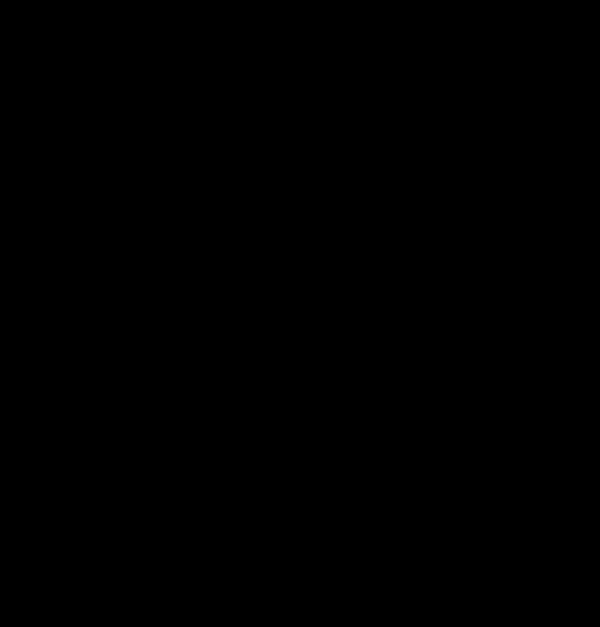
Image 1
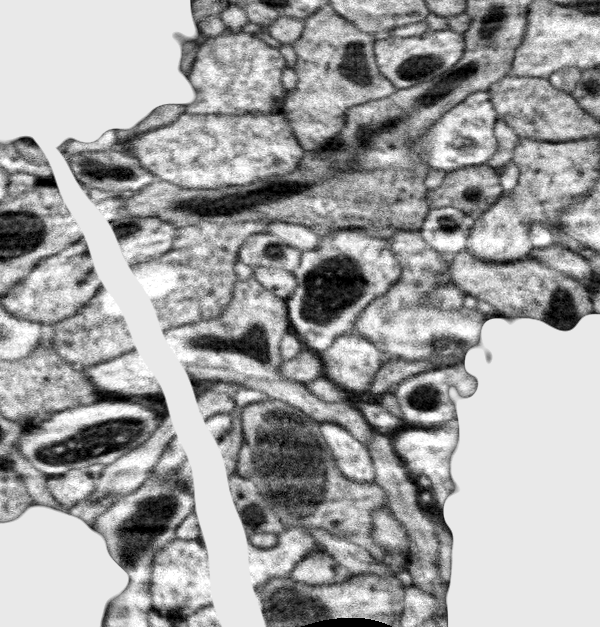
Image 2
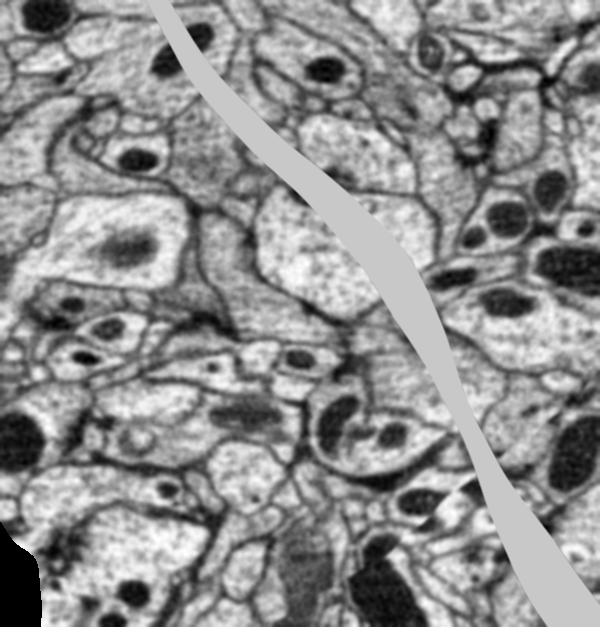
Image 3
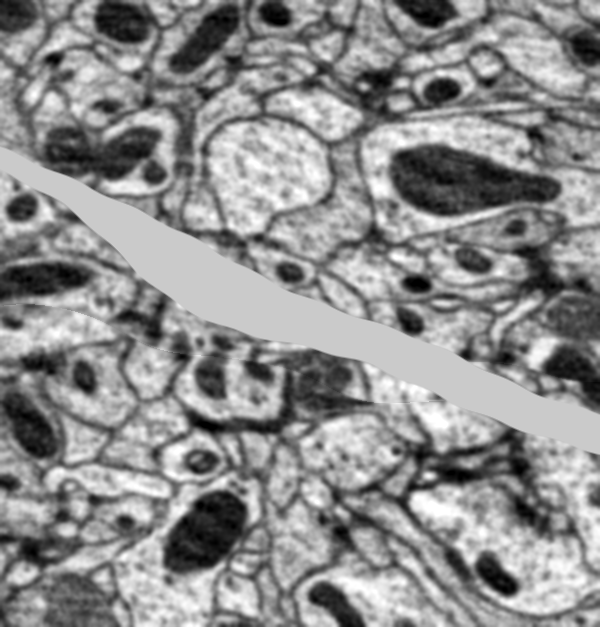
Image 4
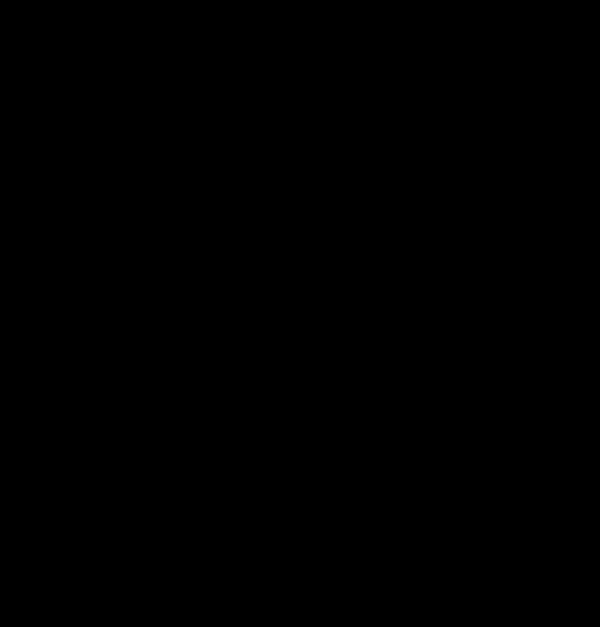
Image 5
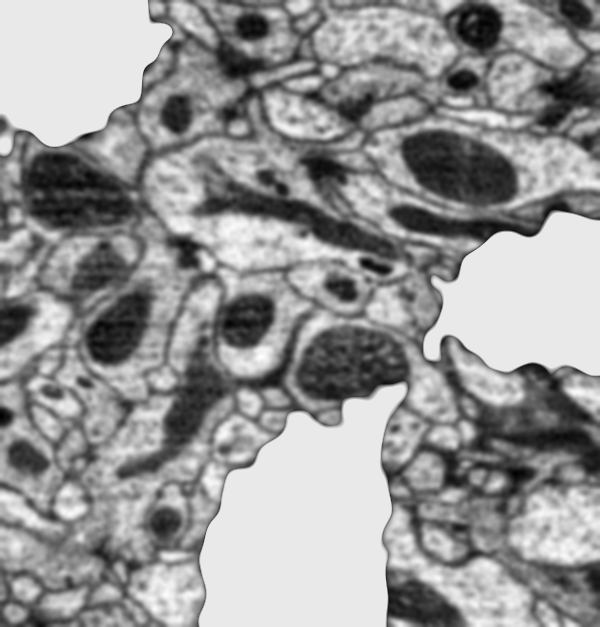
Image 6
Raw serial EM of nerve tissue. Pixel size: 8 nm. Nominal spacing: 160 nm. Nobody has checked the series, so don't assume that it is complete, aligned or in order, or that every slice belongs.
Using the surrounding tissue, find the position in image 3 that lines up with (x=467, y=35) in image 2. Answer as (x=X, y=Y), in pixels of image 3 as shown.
(x=89, y=142)

